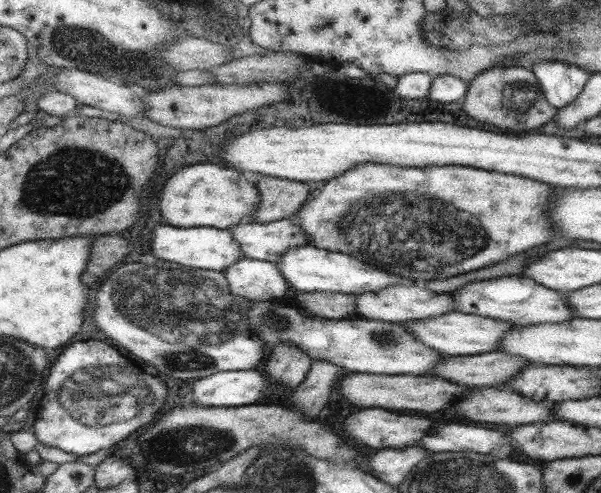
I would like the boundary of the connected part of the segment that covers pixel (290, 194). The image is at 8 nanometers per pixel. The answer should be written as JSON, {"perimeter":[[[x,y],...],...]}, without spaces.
{"perimeter":[[[262,175],[254,184],[262,195],[262,200],[255,209],[255,216],[250,219],[254,223],[290,219],[295,212],[303,208],[307,197],[311,197],[305,183],[302,182]]]}

